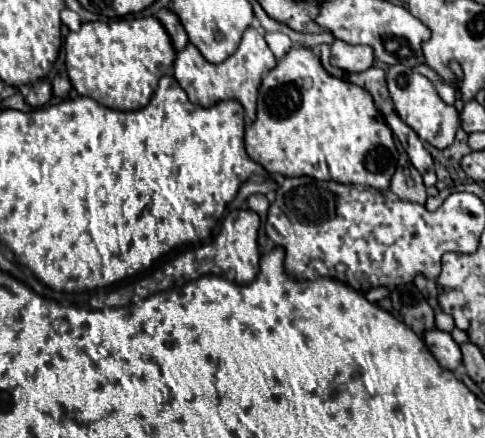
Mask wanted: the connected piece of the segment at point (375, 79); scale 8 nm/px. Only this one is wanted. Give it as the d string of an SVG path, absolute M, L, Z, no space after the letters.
M368 68L364 72L358 72L358 74L348 74L348 80L356 86L362 86L364 90L368 90L378 106L378 110L388 116L394 112L394 104L392 104L392 98L390 98L390 92L386 88L386 72L382 68Z

